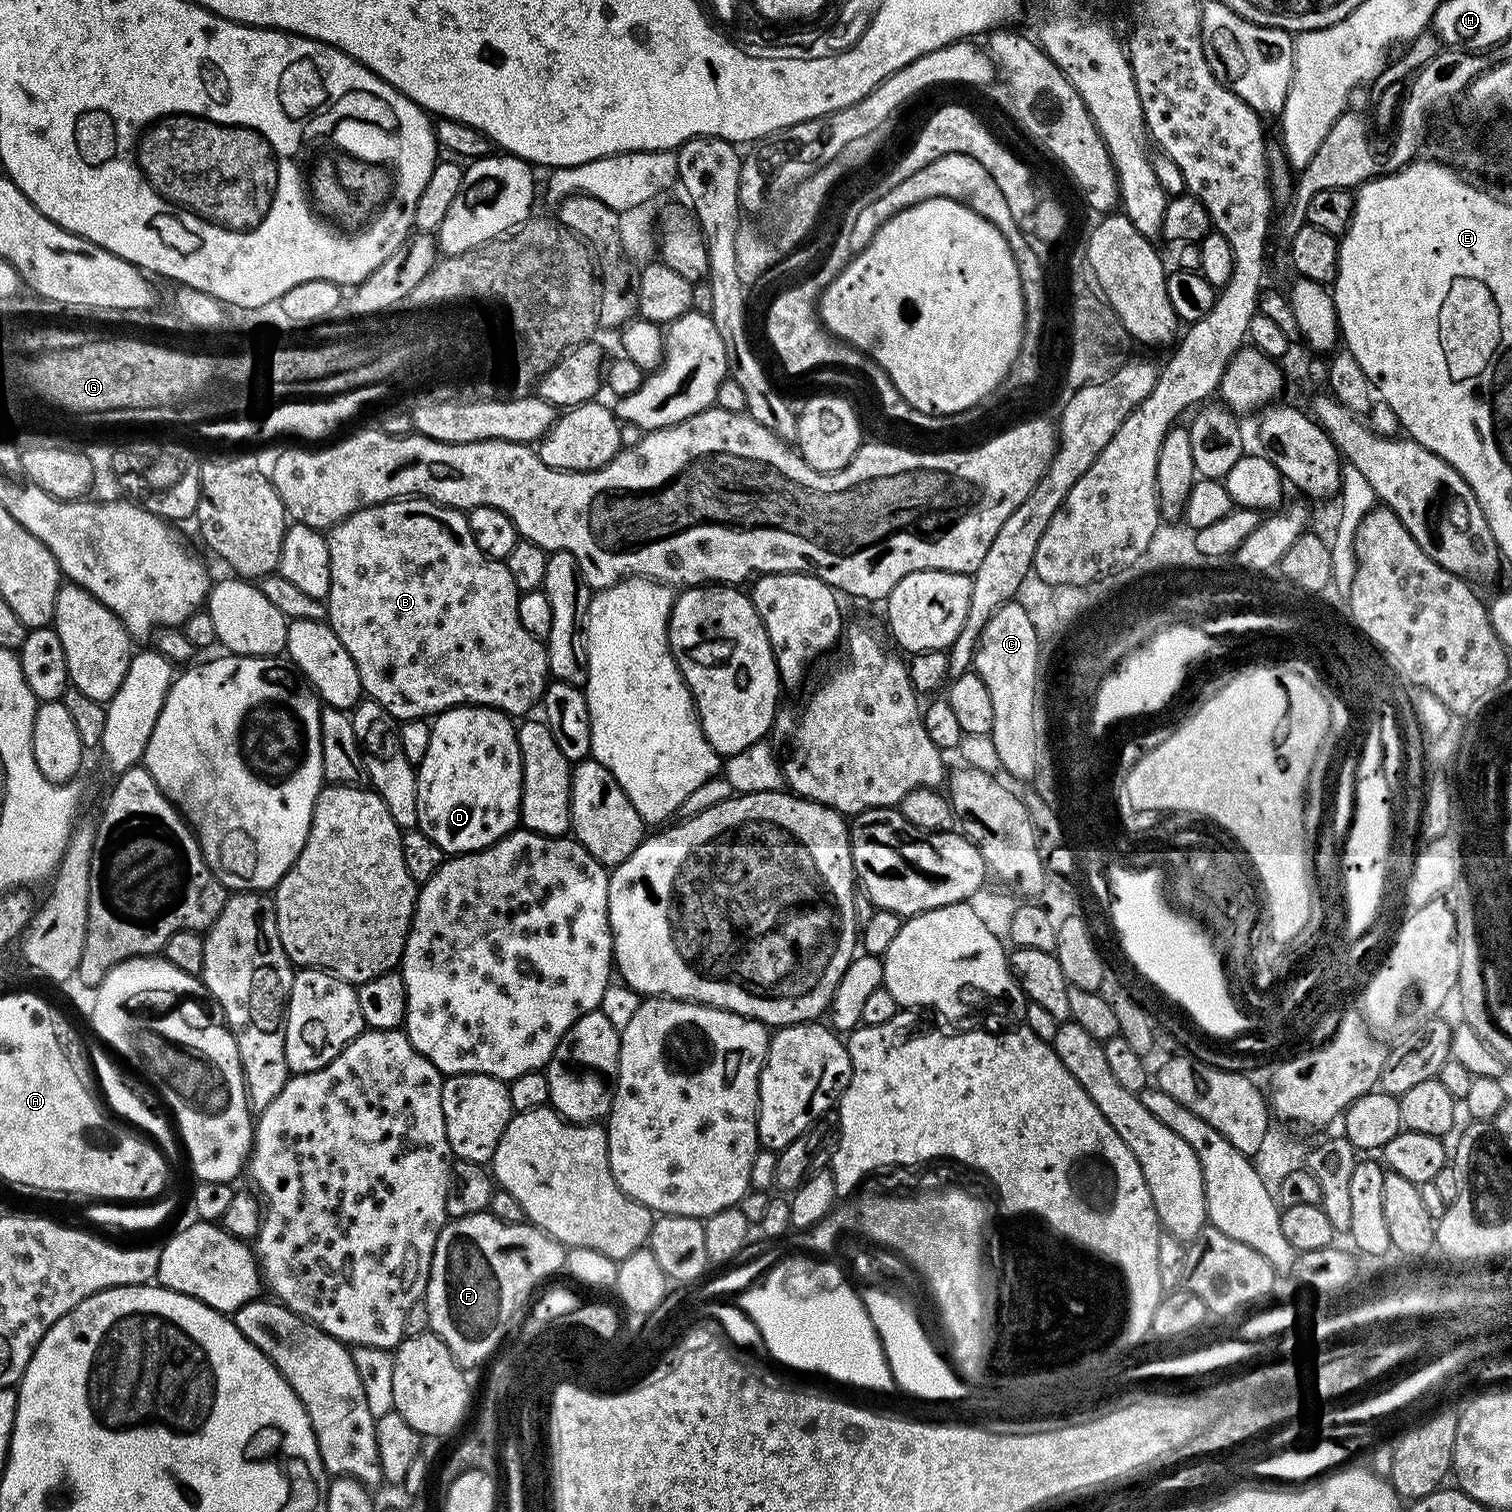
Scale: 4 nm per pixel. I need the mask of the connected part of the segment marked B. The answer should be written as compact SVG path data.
M401 498L398 500L388 500L384 504L375 504L369 508L358 510L354 514L350 514L345 520L339 520L327 529L326 539L328 542L328 553L330 554L330 590L326 597L328 606L327 624L332 627L338 634L338 642L342 642L342 646L346 646L346 654L350 654L350 658L354 658L354 666L358 666L358 678L360 679L360 687L363 695L369 700L378 702L378 706L386 709L391 716L398 722L405 720L423 720L425 718L435 717L441 712L445 712L447 708L458 708L461 706L475 706L477 708L497 708L499 712L503 712L505 716L513 718L524 718L529 715L528 712L532 707L539 705L544 699L544 689L550 683L550 673L548 671L548 649L545 641L536 640L534 634L530 634L530 630L526 630L526 626L522 626L522 622L518 618L518 602L521 598L521 591L516 587L514 578L510 578L510 570L507 563L502 560L495 560L489 556L485 556L483 552L478 550L478 542L474 542L474 534L470 534L470 526L468 525L467 515L458 508L446 508L442 504L436 504L433 500L425 500L423 498Z

